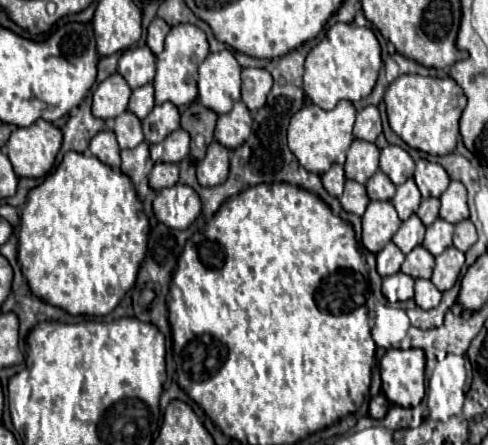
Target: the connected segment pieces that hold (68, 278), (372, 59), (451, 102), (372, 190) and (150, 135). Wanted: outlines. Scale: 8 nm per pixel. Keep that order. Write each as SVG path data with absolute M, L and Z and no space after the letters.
M66 152L60 166L50 172L42 184L28 192L22 208L22 222L18 230L18 260L22 274L34 296L60 306L68 314L104 316L116 308L122 296L136 280L140 262L146 254L149 220L134 184L124 172L112 170L96 156Z
M336 22L306 56L304 92L310 98L310 102L324 110L332 110L340 100L358 102L360 98L366 98L372 92L380 66L380 44L374 32L356 24Z
M402 74L398 76L384 94L386 114L390 128L414 150L422 150L430 156L444 156L456 148L458 142L458 122L466 106L466 96L462 88L450 76L420 76Z
M376 172L368 182L366 182L366 190L370 200L390 200L396 192L396 186L392 184L392 180L384 174L384 172Z
M164 102L160 106L154 106L154 110L142 120L144 136L148 144L162 142L170 132L180 128L180 114L178 108L172 102Z

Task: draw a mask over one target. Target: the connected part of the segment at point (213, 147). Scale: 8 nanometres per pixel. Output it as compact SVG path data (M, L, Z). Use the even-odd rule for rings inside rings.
M212 142L208 146L208 154L198 164L198 182L202 186L218 186L228 178L230 168L230 150L220 142Z

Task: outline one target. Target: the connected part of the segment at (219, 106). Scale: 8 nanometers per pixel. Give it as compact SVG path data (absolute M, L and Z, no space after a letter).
M222 50L210 54L198 68L198 98L216 114L224 114L240 100L240 64L234 52Z

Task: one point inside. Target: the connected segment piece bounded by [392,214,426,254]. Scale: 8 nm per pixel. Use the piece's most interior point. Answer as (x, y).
(411, 233)

